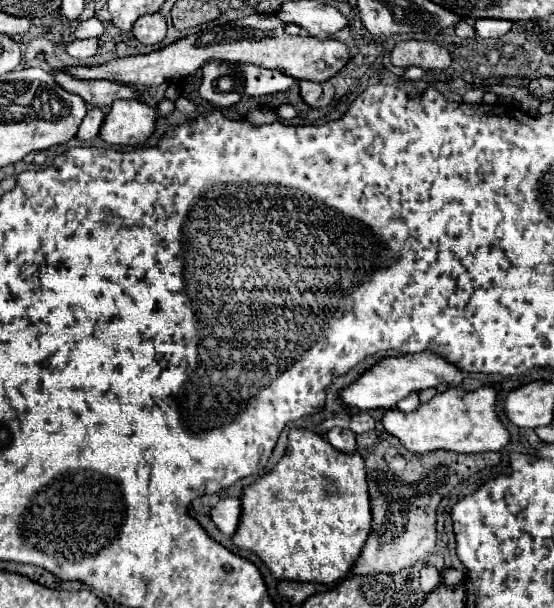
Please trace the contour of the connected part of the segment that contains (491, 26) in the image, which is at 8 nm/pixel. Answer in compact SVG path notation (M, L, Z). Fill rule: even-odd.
M476 20L474 30L480 38L498 38L500 34L506 34L510 30L512 22L506 20Z

